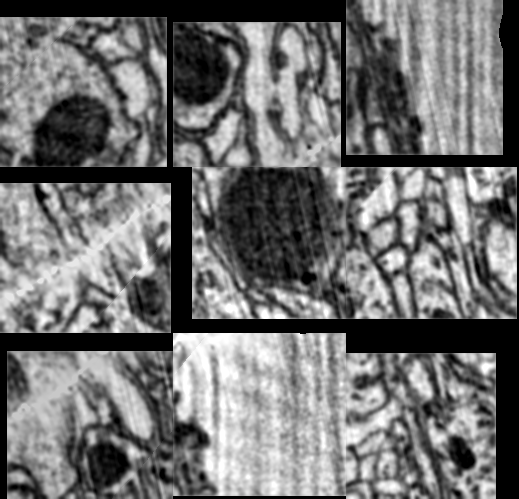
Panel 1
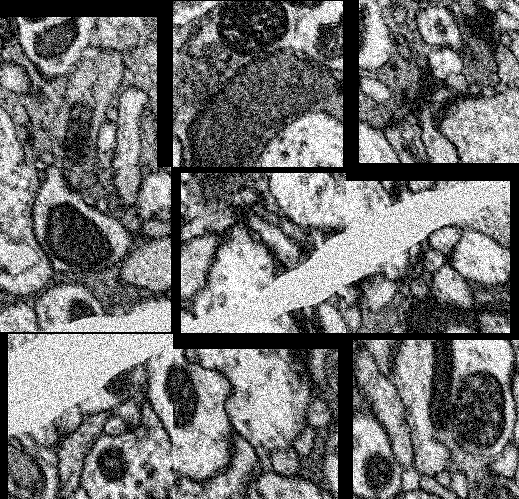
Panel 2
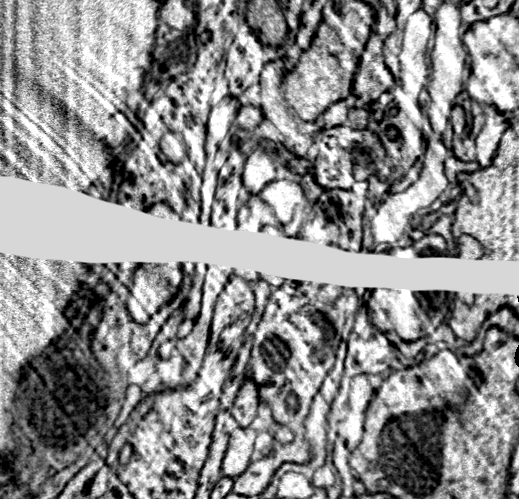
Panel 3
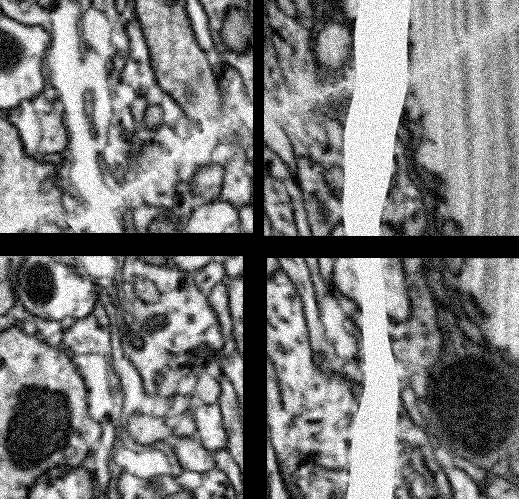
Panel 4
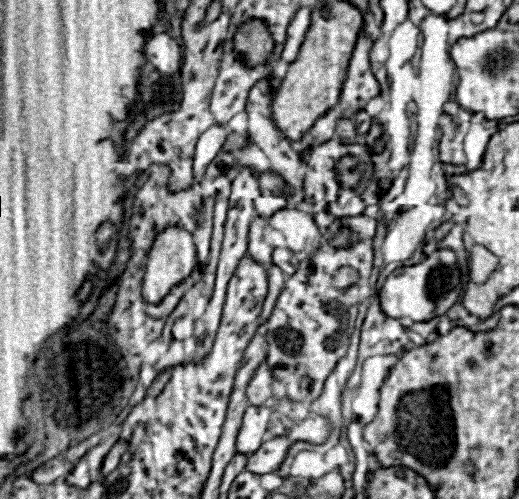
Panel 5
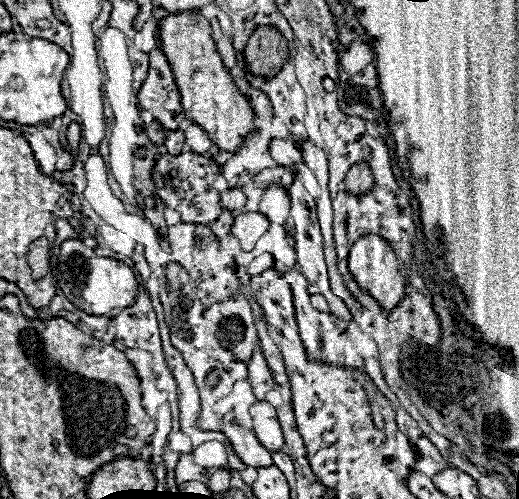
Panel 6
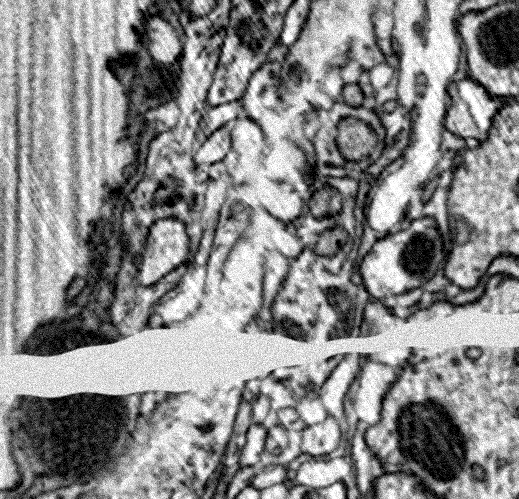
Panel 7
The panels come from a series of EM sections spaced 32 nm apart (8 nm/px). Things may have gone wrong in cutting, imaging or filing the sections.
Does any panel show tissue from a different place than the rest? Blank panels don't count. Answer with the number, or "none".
2

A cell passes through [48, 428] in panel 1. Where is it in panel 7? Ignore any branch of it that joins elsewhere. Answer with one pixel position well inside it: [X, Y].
[484, 190]

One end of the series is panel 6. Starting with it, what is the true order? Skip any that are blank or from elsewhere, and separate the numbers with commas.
6, 3, 5, 4, 7, 1

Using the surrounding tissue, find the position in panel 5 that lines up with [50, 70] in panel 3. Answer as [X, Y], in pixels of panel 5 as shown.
[37, 78]

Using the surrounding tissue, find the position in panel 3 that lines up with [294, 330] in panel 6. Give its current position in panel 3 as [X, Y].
[210, 356]

